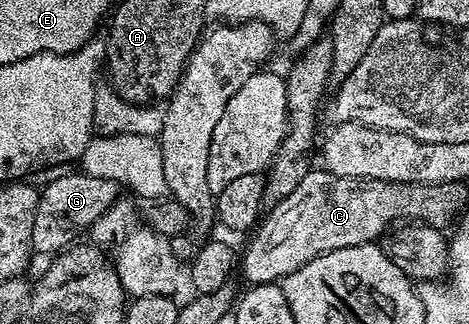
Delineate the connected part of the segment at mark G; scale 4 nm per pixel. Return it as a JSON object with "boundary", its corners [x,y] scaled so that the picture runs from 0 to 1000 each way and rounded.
{"boundary":[[[175,531],[160,537],[134,537],[128,549],[117,549],[100,577],[83,586],[83,627],[77,642],[77,667],[70,682],[70,716],[66,769],[77,787],[100,784],[98,790],[115,790],[145,756],[147,738],[143,722],[151,722],[158,710],[183,713],[209,679],[209,673],[232,645],[245,623],[256,620],[258,574],[232,552],[190,543]]]}

